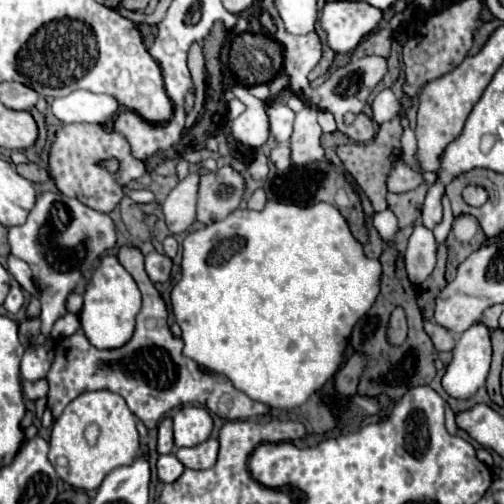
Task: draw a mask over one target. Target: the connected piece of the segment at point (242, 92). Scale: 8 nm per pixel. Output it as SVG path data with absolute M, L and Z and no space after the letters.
M224 75L224 83L232 87L232 93L246 105L246 111L232 121L232 135L248 147L262 147L270 139L266 103L248 93L248 89L236 83L230 75Z

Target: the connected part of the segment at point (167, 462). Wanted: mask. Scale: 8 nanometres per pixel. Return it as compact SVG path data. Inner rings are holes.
M166 453L158 457L158 477L162 483L172 483L180 477L180 473L184 473L184 465L182 461L174 455L174 453Z

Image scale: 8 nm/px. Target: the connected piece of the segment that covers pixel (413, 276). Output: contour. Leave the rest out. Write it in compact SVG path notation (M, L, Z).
M416 223L414 233L410 235L408 249L406 249L406 271L414 285L422 285L436 267L436 251L438 243L430 229L422 223Z

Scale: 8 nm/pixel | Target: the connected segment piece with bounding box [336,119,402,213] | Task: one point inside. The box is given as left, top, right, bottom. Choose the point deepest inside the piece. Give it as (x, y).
(369, 163)

